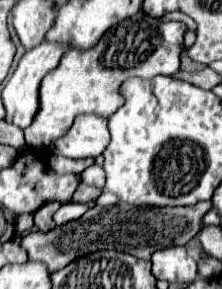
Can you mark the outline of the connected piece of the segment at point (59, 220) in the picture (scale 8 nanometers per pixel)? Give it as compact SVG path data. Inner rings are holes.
M77 202L63 204L63 206L55 212L53 220L55 220L55 224L65 224L65 222L77 220L81 214L85 214L85 210L87 210L87 208L89 208L87 204L77 204Z

